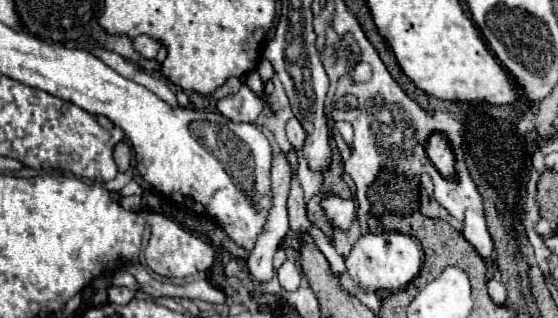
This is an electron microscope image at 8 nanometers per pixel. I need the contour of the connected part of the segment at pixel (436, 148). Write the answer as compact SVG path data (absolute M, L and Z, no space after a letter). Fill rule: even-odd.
M431 134L431 138L427 140L427 156L443 178L455 178L455 154L443 134Z

